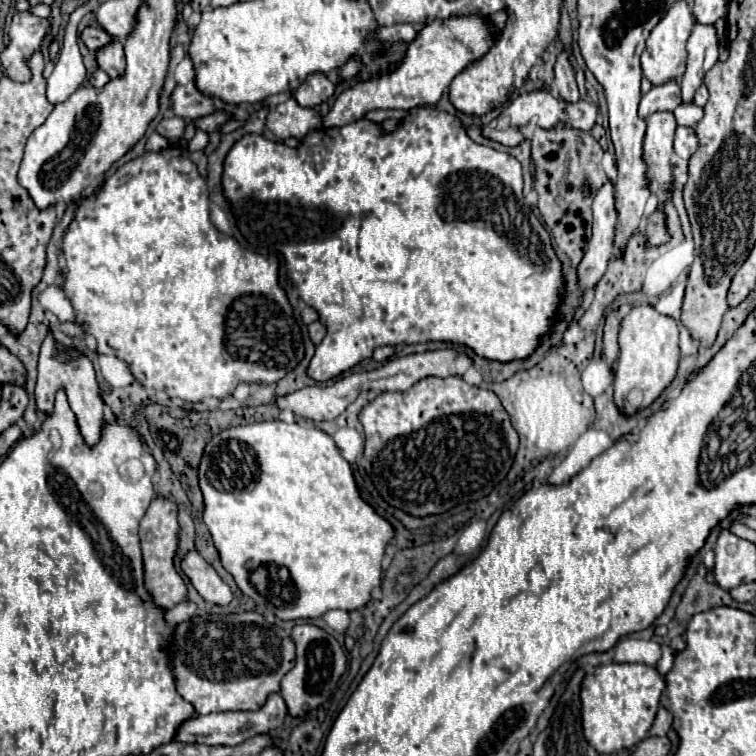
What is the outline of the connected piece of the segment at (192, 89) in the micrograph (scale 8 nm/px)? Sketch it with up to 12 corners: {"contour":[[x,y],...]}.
{"contour":[[194,81],[176,85],[170,101],[174,115],[198,119],[214,111],[212,99]]}

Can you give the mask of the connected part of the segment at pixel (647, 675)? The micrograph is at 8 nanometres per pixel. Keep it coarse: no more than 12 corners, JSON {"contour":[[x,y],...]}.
{"contour":[[642,663],[598,665],[580,691],[598,753],[640,743],[664,679]]}

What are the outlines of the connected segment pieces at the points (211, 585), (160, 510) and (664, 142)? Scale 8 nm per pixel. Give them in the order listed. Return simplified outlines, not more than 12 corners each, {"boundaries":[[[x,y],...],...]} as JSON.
{"boundaries":[[[196,551],[180,569],[208,603],[228,605],[230,587]],[[156,497],[140,521],[144,585],[156,607],[186,599],[174,567],[176,503]],[[670,111],[648,117],[642,157],[646,181],[658,203],[672,197]]]}

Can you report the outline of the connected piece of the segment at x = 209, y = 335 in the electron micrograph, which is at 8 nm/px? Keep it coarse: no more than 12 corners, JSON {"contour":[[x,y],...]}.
{"contour":[[180,147],[78,199],[62,293],[188,403],[304,357]]}

